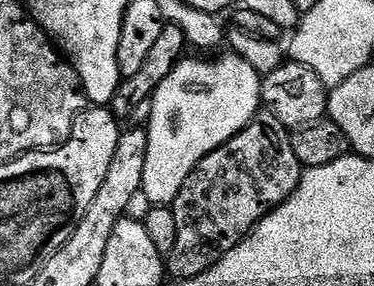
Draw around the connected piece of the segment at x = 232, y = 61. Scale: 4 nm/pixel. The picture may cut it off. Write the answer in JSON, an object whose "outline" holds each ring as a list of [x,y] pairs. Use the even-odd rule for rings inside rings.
{"outline":[[[225,53],[221,59],[216,57],[200,57],[204,59],[191,59],[185,57],[176,64],[170,77],[158,85],[158,89],[150,100],[152,112],[148,115],[146,130],[148,133],[148,148],[146,149],[146,169],[142,173],[144,186],[142,190],[146,197],[150,197],[153,205],[168,205],[176,198],[178,189],[190,177],[190,173],[214,149],[218,149],[226,141],[233,139],[245,127],[256,112],[261,110],[262,96],[260,85],[262,76],[256,72],[254,65],[246,65],[242,57]]]}

